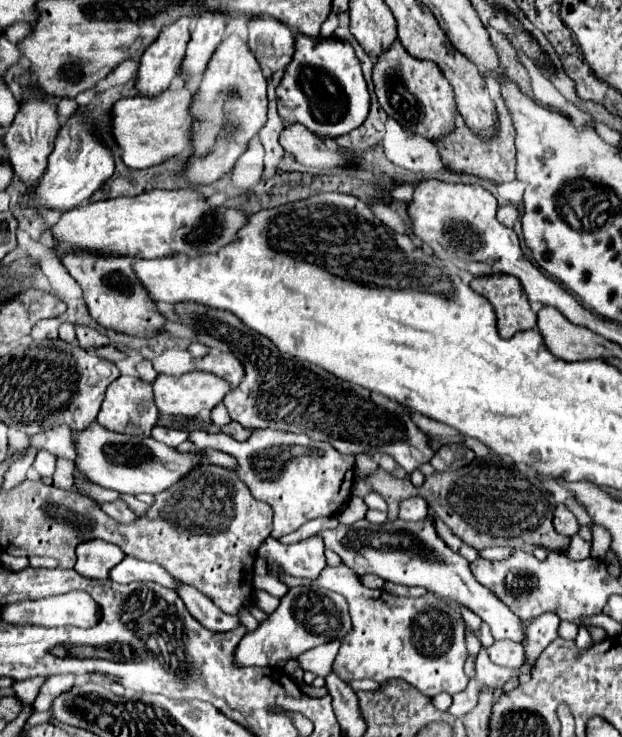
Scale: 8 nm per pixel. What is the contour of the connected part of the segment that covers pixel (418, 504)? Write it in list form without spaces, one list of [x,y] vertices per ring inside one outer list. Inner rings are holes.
[[[412,496],[400,502],[400,512],[398,518],[406,522],[418,522],[428,516],[428,502],[420,496]]]

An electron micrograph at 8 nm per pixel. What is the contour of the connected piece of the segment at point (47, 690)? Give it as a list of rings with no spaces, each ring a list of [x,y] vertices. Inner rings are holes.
[[[64,674],[64,676],[50,676],[42,688],[40,688],[40,694],[38,698],[34,700],[34,710],[36,712],[42,712],[42,710],[48,710],[54,702],[54,698],[58,698],[62,692],[70,690],[74,686],[74,674]]]

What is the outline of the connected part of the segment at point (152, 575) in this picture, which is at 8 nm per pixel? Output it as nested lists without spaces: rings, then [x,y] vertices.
[[[126,556],[118,566],[114,566],[110,570],[110,580],[120,584],[144,580],[144,582],[158,582],[166,588],[174,588],[174,578],[164,568],[160,568],[158,564],[152,564],[152,562],[136,560],[132,556]]]

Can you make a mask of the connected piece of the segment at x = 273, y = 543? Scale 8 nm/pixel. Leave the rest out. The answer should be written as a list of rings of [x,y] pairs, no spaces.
[[[320,534],[304,538],[296,544],[282,544],[280,540],[270,536],[260,546],[258,556],[264,558],[270,566],[278,564],[284,572],[298,578],[310,578],[310,580],[314,580],[326,566],[324,542]]]

